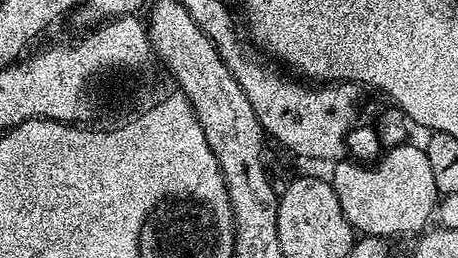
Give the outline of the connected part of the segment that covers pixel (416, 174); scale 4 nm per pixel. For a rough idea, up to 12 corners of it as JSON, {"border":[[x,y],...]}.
{"border":[[424,147],[334,163],[354,233],[417,234],[439,193]]}

